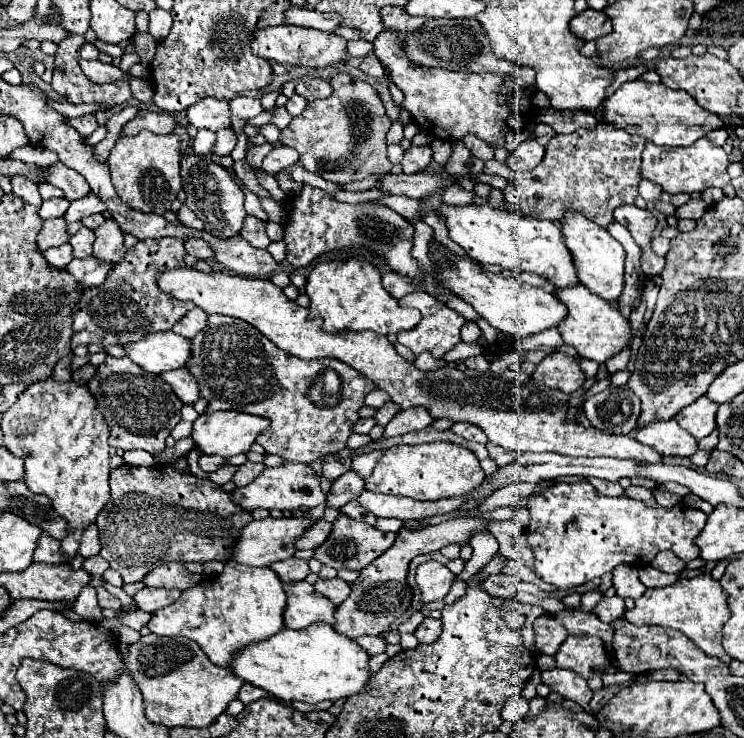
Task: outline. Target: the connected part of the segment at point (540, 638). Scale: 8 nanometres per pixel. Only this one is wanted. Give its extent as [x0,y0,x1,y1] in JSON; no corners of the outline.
[533,613,569,655]

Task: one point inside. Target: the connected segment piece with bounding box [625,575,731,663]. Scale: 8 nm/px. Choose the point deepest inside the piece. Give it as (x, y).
(698, 608)

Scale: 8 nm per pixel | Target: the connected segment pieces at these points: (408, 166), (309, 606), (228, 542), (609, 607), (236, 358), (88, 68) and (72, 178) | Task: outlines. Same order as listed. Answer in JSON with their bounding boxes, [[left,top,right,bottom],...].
[[401,145,431,173],[283,581,335,629],[95,465,253,583],[593,595,625,623],[189,315,375,463],[79,59,125,83],[45,161,91,201]]

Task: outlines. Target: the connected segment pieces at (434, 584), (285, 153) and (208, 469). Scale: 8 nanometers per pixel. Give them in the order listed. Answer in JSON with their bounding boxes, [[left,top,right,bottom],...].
[[417,561,455,603],[261,147,299,175],[199,455,227,473]]

